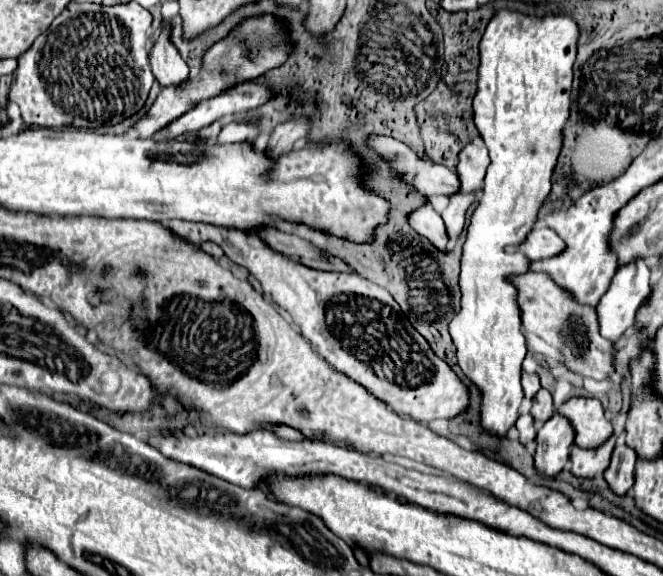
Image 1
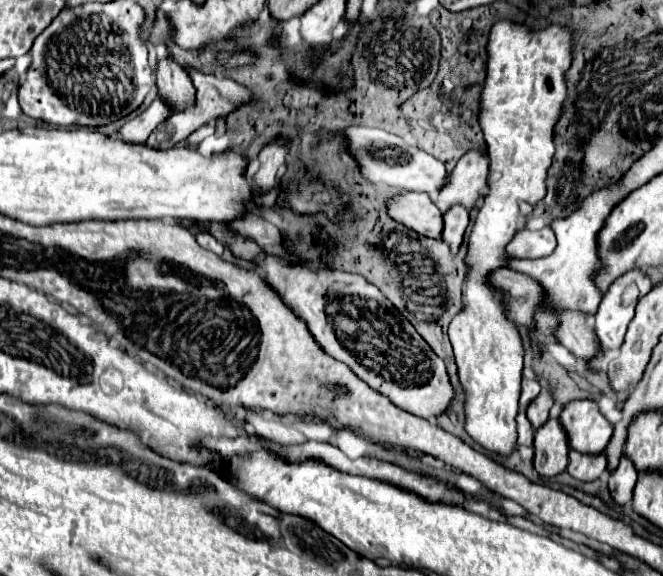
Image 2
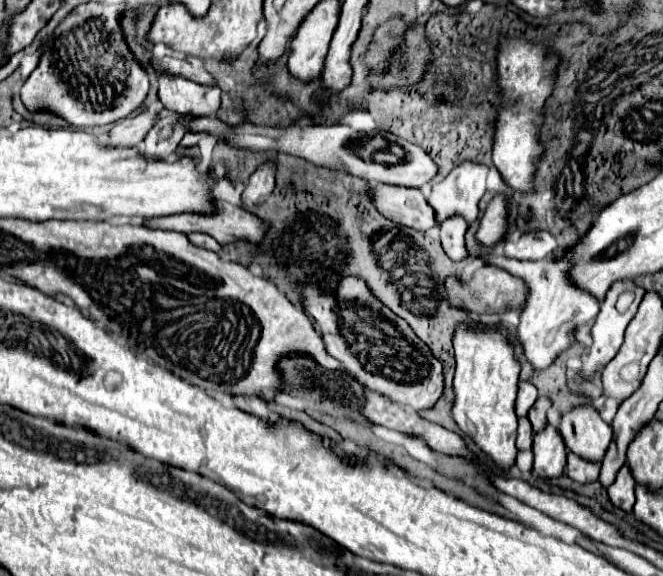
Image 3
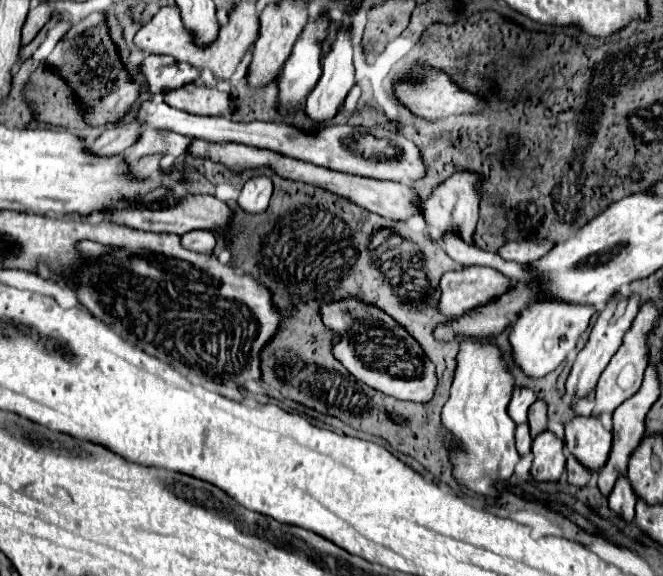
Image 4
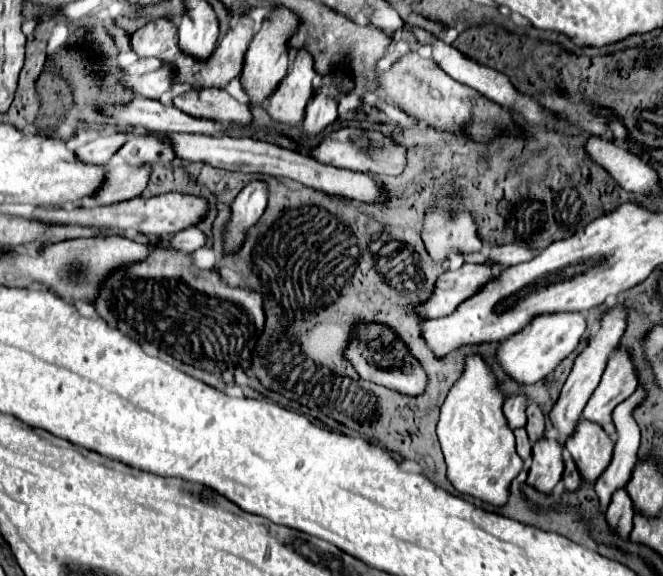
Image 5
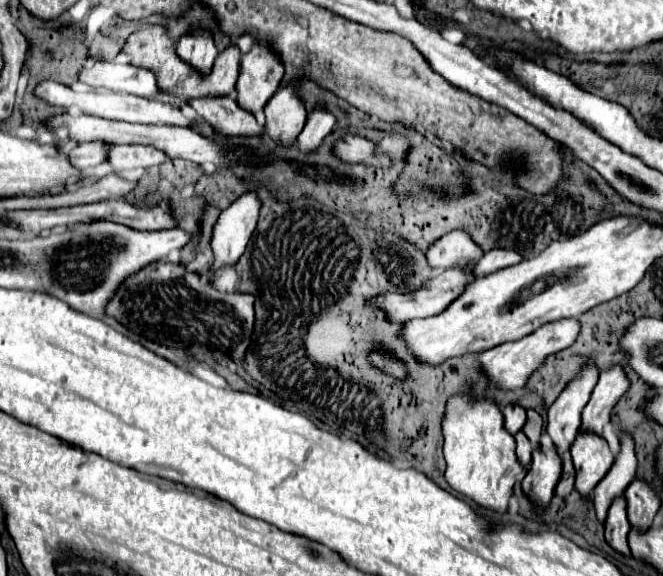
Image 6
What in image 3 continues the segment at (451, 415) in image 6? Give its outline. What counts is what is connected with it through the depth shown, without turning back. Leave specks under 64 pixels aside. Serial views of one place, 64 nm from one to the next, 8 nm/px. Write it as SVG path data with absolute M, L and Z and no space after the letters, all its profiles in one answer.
M458 326L454 334L456 350L456 374L454 374L454 406L450 410L452 420L492 462L500 472L506 472L516 462L516 414L514 400L518 390L520 364L514 360L512 344L506 340L506 332L500 328L472 330Z

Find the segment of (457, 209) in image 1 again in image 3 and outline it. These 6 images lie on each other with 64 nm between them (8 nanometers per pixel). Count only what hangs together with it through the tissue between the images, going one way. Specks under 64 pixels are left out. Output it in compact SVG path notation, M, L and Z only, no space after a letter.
M448 218L448 222L442 224L440 236L442 236L442 248L452 260L466 260L468 250L464 246L464 232L466 222L462 218Z

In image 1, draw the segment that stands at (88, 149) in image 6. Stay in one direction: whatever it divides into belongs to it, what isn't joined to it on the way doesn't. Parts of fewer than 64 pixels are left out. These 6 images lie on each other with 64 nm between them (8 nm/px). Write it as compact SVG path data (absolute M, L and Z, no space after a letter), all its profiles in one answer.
M272 16L248 18L228 38L220 40L204 54L204 66L196 78L190 78L188 84L178 86L178 88L176 86L164 88L154 100L152 108L136 124L132 124L128 132L134 132L136 138L150 138L156 130L180 118L180 114L184 114L184 110L190 110L196 102L200 102L200 98L210 98L212 94L224 92L226 86L232 86L238 80L252 80L276 66L282 66L282 62L286 60L290 52L292 48L288 44L286 32L280 28L280 24Z

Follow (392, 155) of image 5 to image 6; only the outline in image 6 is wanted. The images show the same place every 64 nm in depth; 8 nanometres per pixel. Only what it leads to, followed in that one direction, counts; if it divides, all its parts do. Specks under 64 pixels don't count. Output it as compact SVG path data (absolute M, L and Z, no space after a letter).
M348 134L344 136L334 152L338 154L340 160L348 162L348 164L354 164L354 162L364 162L368 166L388 166L388 158L386 156L374 156L374 144L360 138L360 136L354 136L354 134Z

